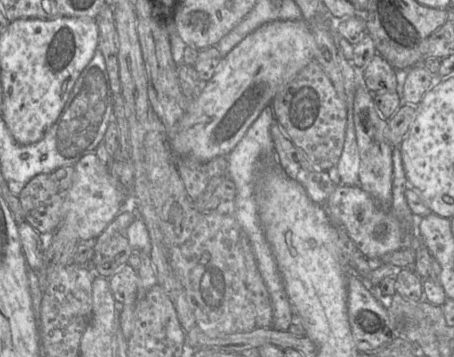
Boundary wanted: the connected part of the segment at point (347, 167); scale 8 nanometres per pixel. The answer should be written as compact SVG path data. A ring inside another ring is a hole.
M348 110L345 142L342 154L337 163L339 179L341 184L347 186L358 186L360 154L357 145L357 138L354 125L354 110Z

